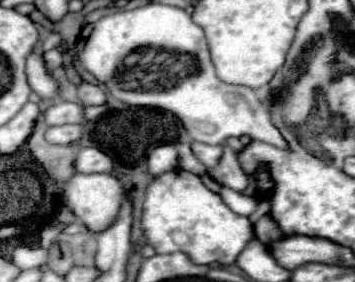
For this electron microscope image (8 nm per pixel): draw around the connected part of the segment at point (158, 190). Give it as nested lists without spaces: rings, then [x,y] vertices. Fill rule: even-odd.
[[[176,168],[154,178],[142,206],[142,230],[156,254],[186,252],[196,264],[234,264],[242,248],[254,238],[246,216],[234,214],[218,194],[210,192],[198,176]]]

